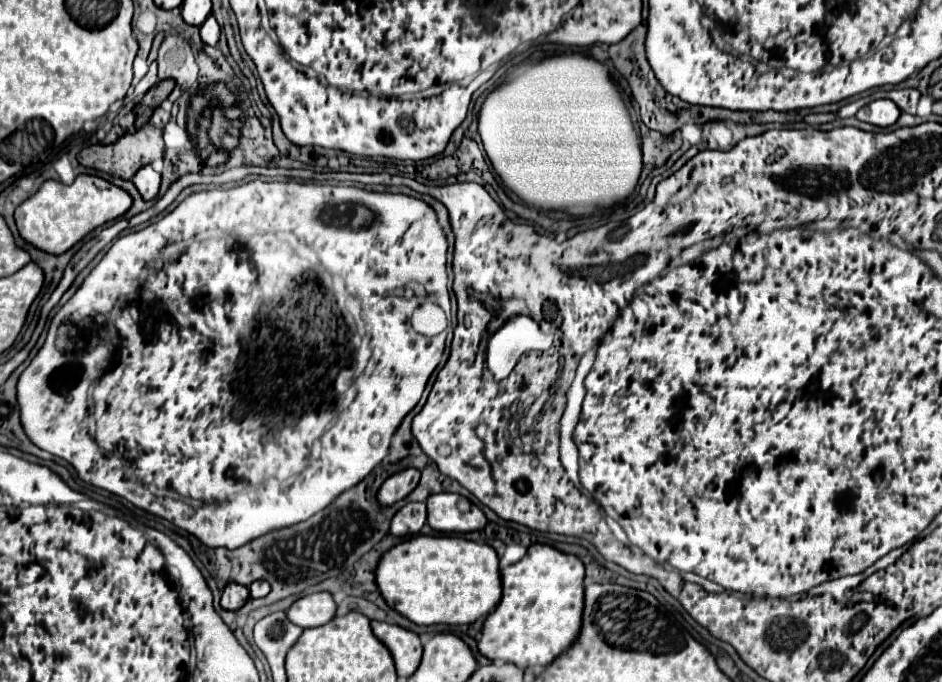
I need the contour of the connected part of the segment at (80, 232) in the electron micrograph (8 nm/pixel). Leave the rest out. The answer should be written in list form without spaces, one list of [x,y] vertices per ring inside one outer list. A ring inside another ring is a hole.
[[[81,174],[71,186],[65,186],[57,180],[47,180],[33,196],[17,206],[15,224],[27,244],[47,254],[63,254],[97,226],[123,216],[131,208],[131,202],[133,200],[125,190],[99,176]]]

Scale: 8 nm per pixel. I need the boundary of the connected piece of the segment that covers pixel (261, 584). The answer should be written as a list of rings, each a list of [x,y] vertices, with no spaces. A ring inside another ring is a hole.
[[[255,580],[251,586],[249,586],[249,592],[251,592],[251,598],[265,598],[269,594],[269,584],[265,580]]]

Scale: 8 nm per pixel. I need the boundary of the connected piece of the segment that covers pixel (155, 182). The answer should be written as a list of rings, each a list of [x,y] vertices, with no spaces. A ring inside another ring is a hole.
[[[151,166],[141,168],[135,176],[133,176],[133,184],[139,190],[143,200],[153,200],[159,192],[159,184],[161,184],[161,174],[155,172]]]

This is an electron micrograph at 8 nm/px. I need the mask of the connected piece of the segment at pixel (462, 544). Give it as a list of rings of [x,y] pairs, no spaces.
[[[417,534],[405,542],[399,542],[387,550],[377,568],[375,584],[395,612],[405,616],[415,624],[471,624],[479,616],[487,616],[501,600],[501,580],[499,580],[499,558],[495,550],[487,544],[469,542],[459,536],[423,536]]]

